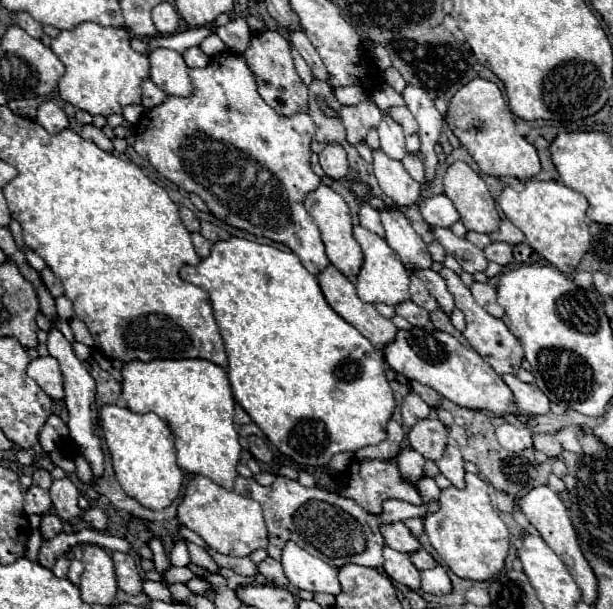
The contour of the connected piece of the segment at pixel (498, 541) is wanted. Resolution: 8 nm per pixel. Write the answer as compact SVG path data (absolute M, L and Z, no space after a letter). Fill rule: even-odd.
M466 473L466 487L458 489L452 485L440 493L438 501L440 509L424 519L424 527L440 559L462 579L492 579L504 567L504 557L508 553L508 529L490 505L488 485L478 475Z

